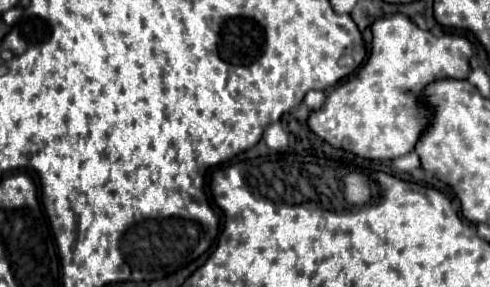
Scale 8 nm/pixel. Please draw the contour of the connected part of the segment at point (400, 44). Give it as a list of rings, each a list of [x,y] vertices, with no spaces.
[[[395,14],[391,18],[373,22],[371,32],[373,32],[373,44],[371,44],[371,54],[367,62],[359,68],[355,76],[341,82],[327,94],[323,108],[309,114],[307,126],[319,138],[329,142],[333,148],[341,148],[369,160],[391,160],[391,158],[409,154],[415,148],[421,132],[431,122],[431,112],[419,104],[421,90],[427,84],[441,78],[465,80],[469,74],[469,58],[473,50],[467,38],[449,33],[435,36],[431,30],[421,30],[403,14]]]

